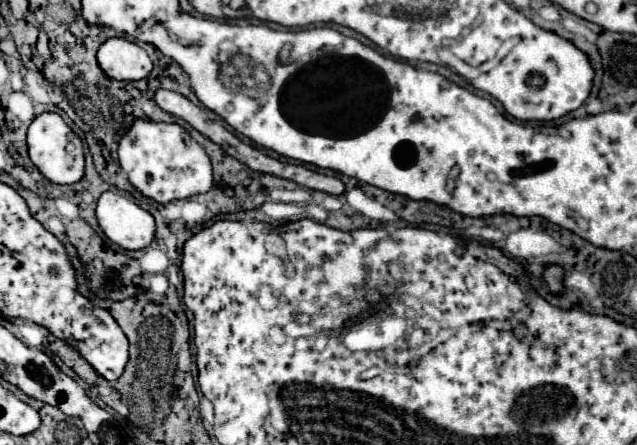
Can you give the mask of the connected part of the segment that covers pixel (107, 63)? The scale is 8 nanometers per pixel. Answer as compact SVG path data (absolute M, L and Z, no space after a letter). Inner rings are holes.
M107 39L97 51L97 61L101 69L117 81L139 81L153 69L149 55L127 39Z

